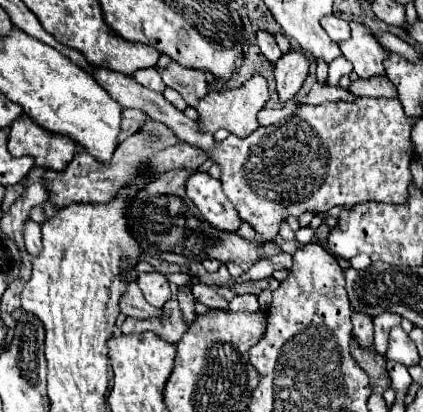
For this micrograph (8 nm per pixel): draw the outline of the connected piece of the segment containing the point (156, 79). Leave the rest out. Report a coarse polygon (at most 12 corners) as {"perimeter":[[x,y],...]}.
{"perimeter":[[155,68],[139,70],[133,78],[149,90],[163,92],[165,84]]}

